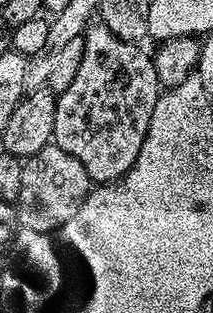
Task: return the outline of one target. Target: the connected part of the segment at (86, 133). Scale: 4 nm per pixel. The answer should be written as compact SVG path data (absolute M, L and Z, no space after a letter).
M102 20L91 21L82 38L84 59L80 59L80 71L76 71L76 79L72 79L68 91L57 94L53 144L58 145L60 151L68 151L68 155L80 159L91 182L119 181L132 163L136 163L140 147L144 147L144 135L148 135L148 123L152 123L152 111L160 96L160 82L151 54L138 53L139 46L135 42L112 35Z

